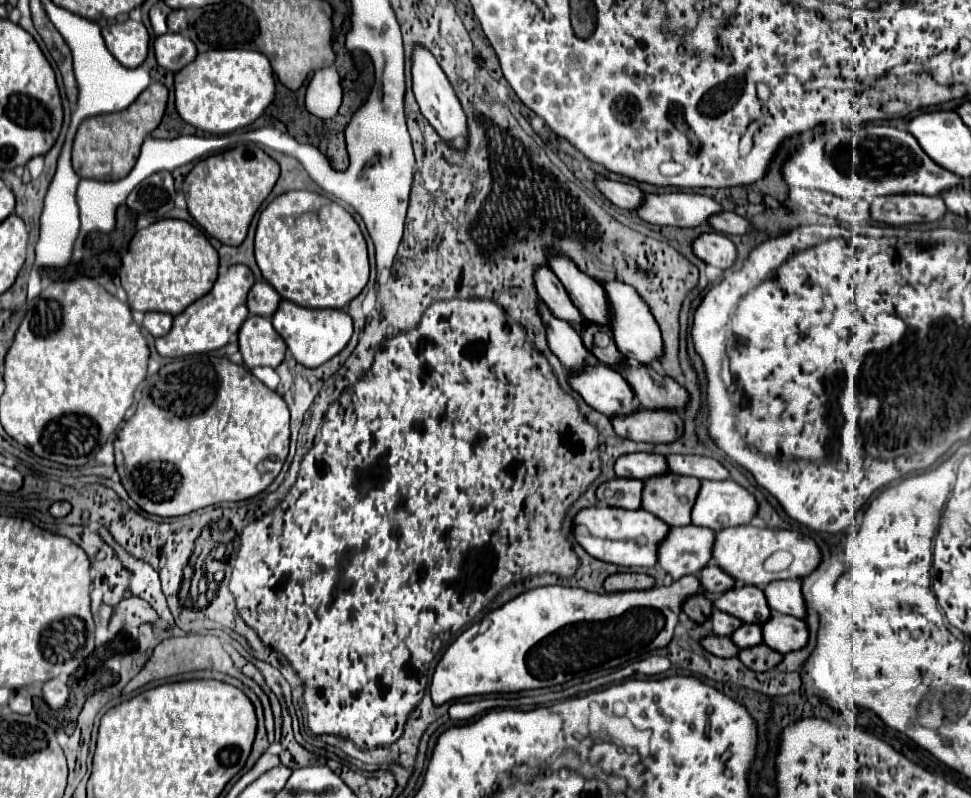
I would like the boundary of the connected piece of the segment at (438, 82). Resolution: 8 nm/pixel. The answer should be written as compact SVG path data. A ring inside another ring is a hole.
M414 45L414 51L412 51L412 89L422 115L442 135L442 139L446 141L456 141L458 137L466 139L466 115L460 107L460 101L456 99L456 93L450 81L446 79L442 67L438 65L436 57L424 45Z

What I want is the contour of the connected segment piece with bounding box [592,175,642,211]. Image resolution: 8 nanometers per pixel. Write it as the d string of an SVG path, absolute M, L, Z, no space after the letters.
M594 175L592 181L598 187L598 191L608 201L612 201L616 207L634 211L640 205L640 201L642 201L642 191L636 185L622 183L622 181L612 181L612 179L604 177L604 175Z

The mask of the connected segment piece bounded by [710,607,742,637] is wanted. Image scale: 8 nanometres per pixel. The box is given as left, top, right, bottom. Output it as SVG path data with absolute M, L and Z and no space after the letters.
M714 607L714 615L710 617L710 621L712 621L714 635L724 635L724 637L730 637L742 625L742 621L734 619L732 615L728 615L724 611L718 611L716 607Z

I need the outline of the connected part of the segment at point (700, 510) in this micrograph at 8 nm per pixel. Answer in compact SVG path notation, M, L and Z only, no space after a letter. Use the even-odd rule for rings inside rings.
M702 479L700 493L692 509L692 523L720 531L750 523L756 513L756 499L732 479Z

